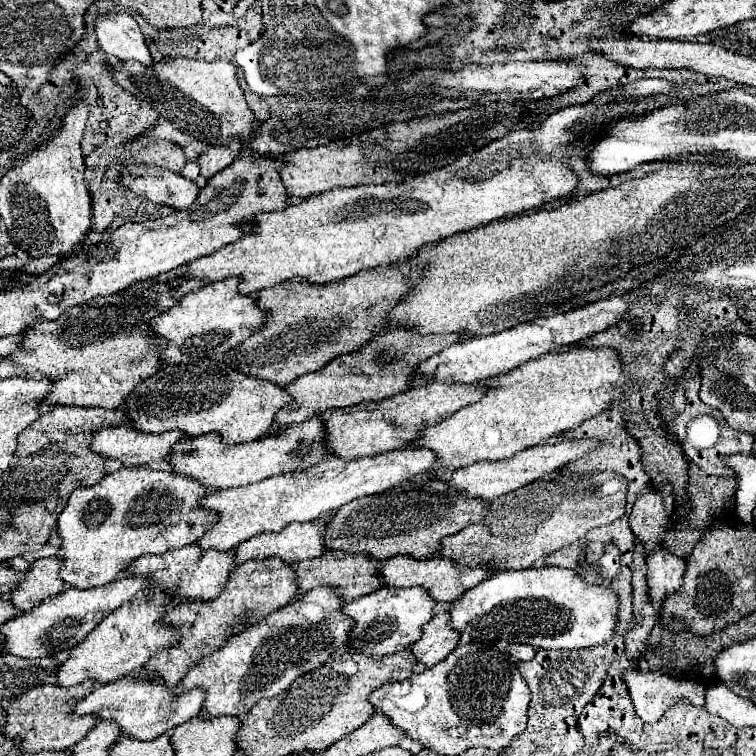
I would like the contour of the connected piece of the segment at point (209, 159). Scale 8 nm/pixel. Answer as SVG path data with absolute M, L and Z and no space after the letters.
M233 140L229 146L209 146L199 156L201 176L205 180L213 178L217 172L221 172L225 166L229 166L233 162L233 158L237 158L239 148L241 148L241 142L239 140Z

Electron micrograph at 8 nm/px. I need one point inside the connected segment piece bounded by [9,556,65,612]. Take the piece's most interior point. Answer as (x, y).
(41, 582)

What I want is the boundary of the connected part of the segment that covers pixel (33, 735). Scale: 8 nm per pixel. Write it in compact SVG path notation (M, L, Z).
M91 680L77 684L77 686L59 686L59 684L47 684L47 686L37 686L35 690L29 690L27 694L15 698L5 710L9 714L5 730L7 736L19 736L23 742L19 744L19 750L25 752L39 752L39 750L65 750L75 746L75 742L81 742L85 734L99 722L95 714L83 714L77 716L75 702L85 698L95 684Z

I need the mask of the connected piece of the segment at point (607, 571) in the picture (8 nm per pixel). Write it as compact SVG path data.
M607 546L605 554L599 558L599 570L603 578L613 578L619 572L619 550L615 546Z

